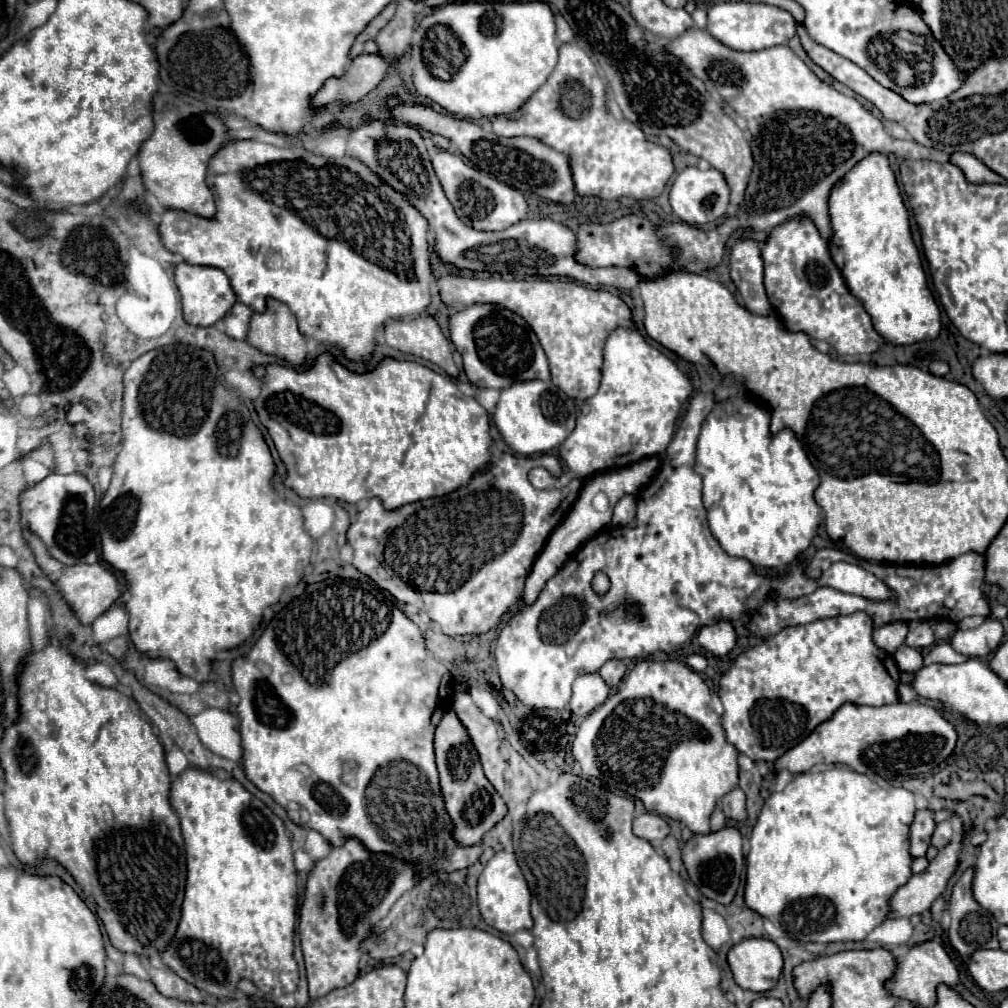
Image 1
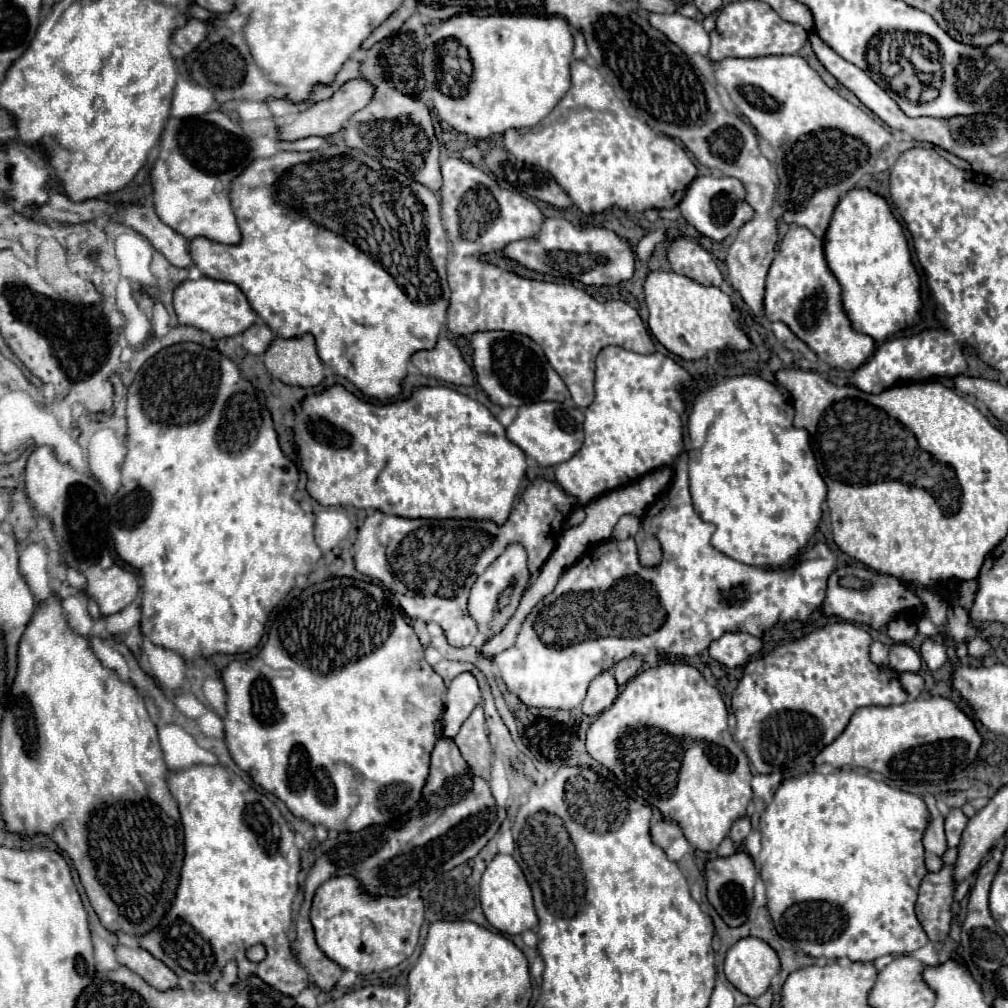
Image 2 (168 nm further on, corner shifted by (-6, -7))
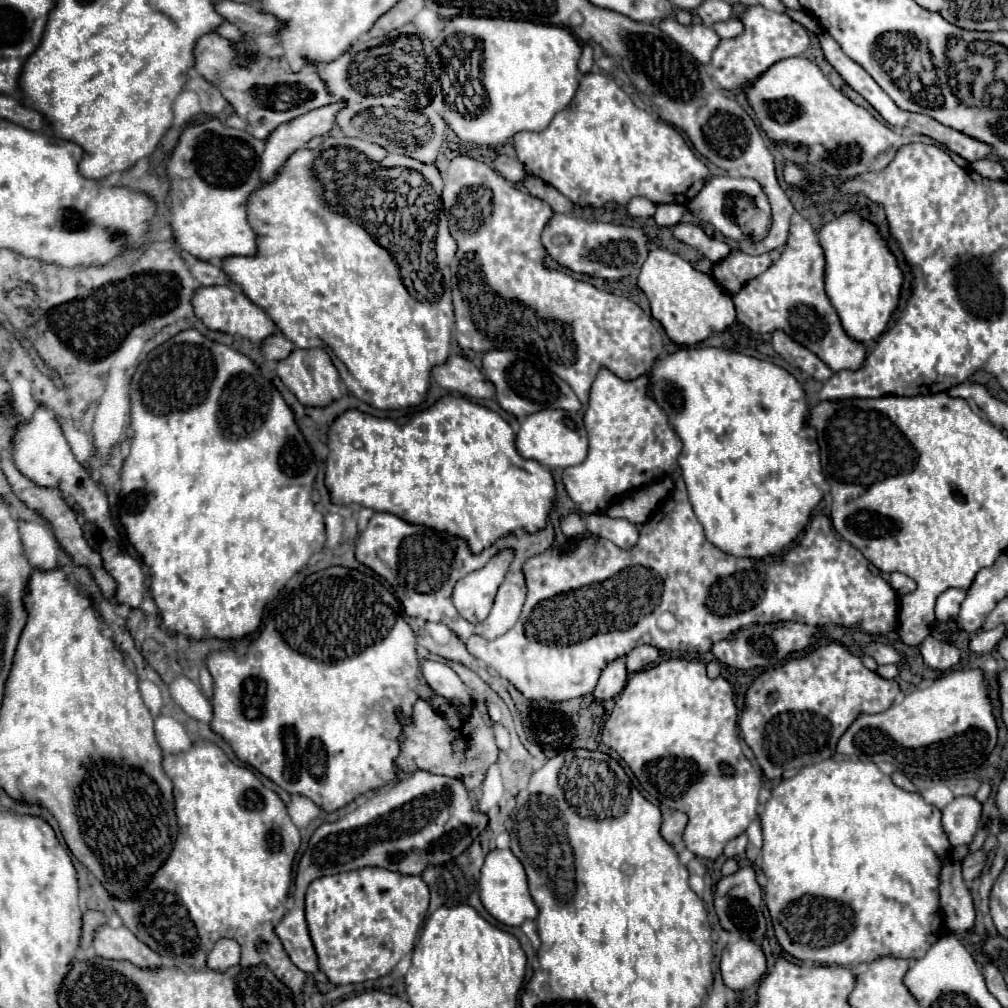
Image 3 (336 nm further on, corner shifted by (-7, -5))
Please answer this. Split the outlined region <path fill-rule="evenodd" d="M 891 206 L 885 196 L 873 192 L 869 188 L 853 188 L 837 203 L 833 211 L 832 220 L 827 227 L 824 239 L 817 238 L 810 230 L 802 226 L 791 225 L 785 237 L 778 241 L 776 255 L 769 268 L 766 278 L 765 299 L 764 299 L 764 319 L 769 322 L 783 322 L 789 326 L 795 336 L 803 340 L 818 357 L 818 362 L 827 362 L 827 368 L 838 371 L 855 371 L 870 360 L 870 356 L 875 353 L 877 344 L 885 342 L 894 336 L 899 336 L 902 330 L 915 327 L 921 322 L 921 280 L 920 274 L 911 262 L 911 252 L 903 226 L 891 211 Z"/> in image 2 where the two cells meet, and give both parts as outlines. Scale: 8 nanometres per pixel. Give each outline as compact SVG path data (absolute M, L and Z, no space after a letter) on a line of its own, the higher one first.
M853 188L837 203L824 237L825 259L841 285L843 309L855 330L871 336L877 344L899 336L902 330L915 327L921 322L920 274L911 262L911 252L903 226L891 209L885 196L869 188Z
M791 225L785 237L778 241L776 255L766 278L764 319L769 322L783 322L789 326L795 336L803 340L818 357L818 362L827 362L827 368L838 371L855 371L870 360L875 353L877 343L874 338L855 330L849 320L841 299L841 285L833 275L825 259L824 239L817 238L810 230L802 226Z

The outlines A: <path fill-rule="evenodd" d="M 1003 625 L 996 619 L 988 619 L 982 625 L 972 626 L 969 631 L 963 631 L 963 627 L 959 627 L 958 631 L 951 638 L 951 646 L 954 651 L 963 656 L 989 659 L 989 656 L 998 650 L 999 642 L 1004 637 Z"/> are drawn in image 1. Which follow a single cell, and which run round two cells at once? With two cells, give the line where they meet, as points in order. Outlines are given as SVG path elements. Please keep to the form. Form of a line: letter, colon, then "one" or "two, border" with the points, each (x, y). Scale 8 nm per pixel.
A: one

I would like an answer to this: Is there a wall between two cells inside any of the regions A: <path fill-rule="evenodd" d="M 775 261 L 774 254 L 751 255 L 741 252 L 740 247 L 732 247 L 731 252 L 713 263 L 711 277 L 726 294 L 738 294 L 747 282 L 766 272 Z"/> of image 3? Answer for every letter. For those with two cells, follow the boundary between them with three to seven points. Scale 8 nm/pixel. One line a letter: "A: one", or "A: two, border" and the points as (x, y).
A: one

